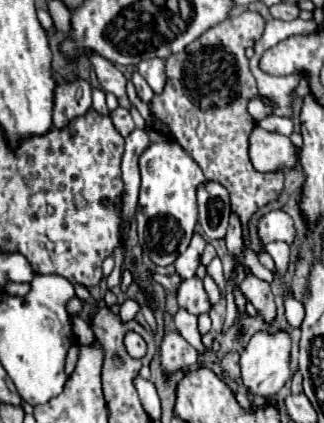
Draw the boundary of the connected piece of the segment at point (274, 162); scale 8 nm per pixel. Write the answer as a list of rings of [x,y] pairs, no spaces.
[[[256,126],[250,134],[250,162],[258,172],[288,172],[300,162],[300,148],[288,136],[266,132]]]

